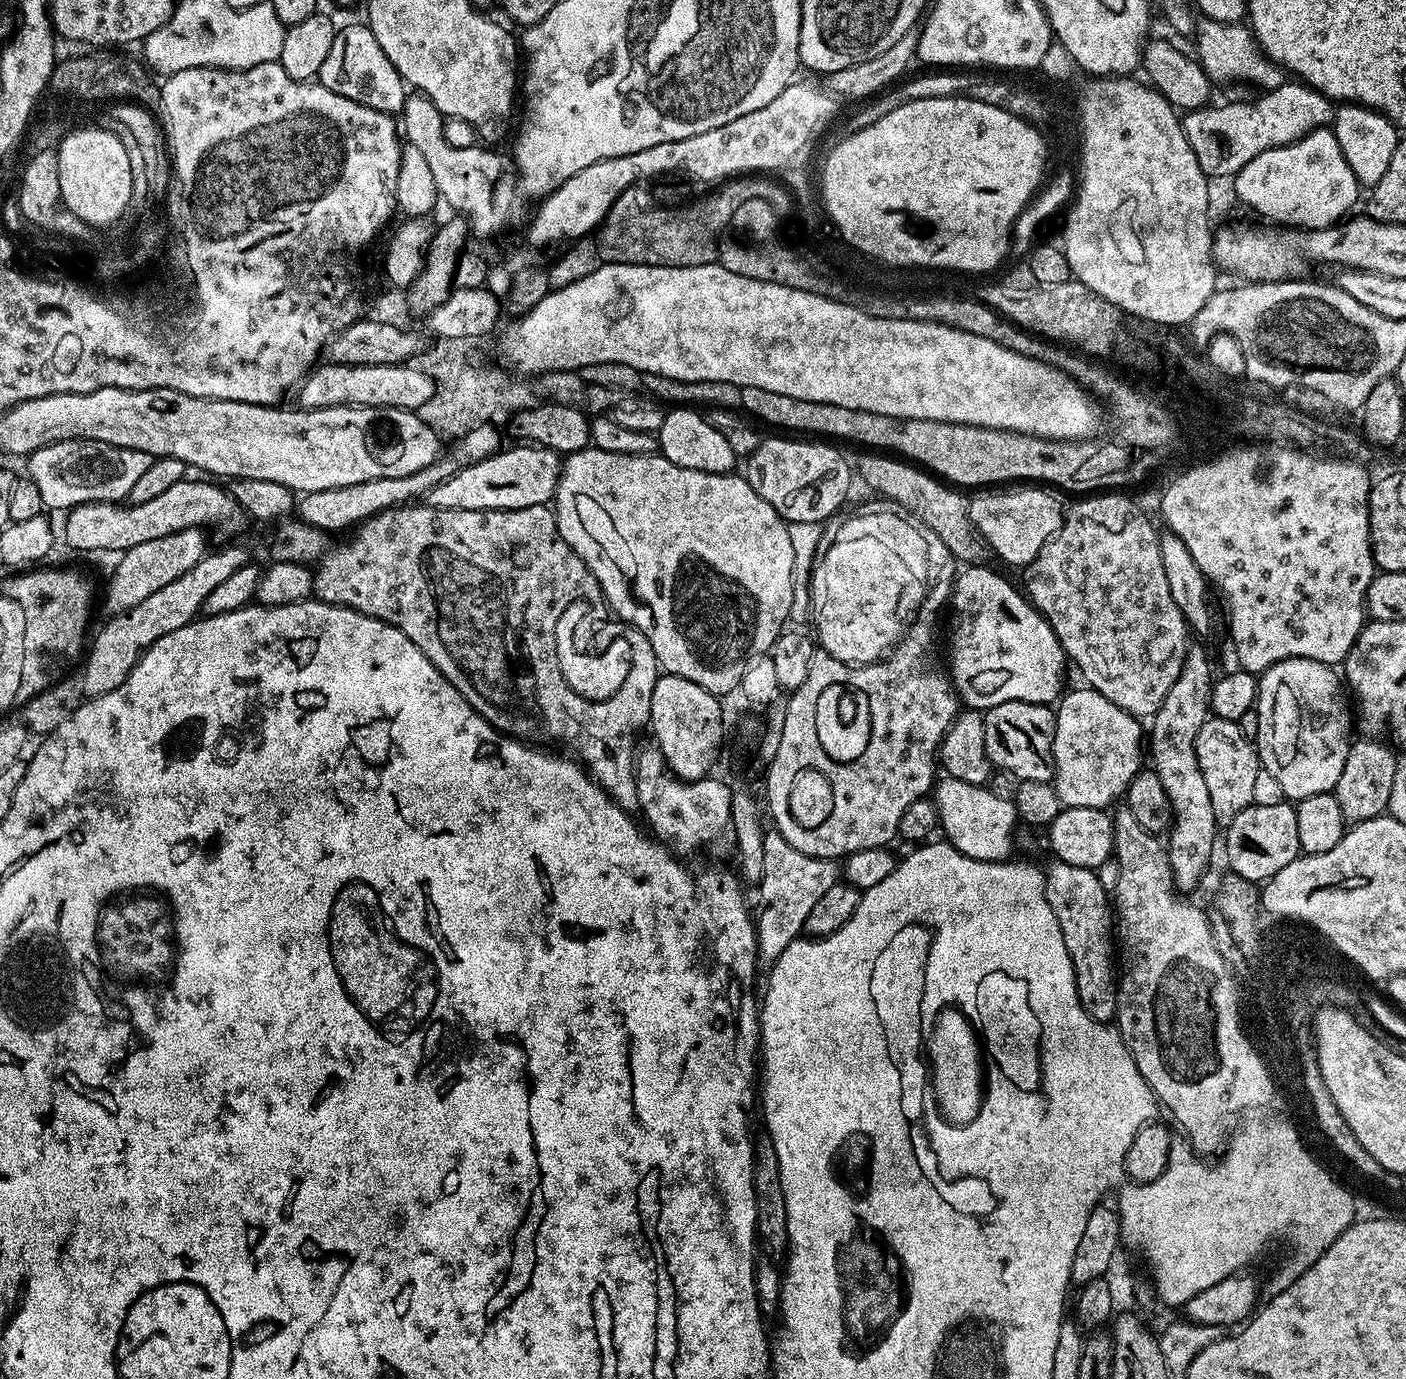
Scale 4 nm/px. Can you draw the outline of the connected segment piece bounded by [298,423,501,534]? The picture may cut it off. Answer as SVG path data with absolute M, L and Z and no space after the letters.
M491 423L478 426L470 430L465 436L455 441L456 449L453 452L445 451L440 459L435 460L430 466L418 470L414 474L406 474L404 478L374 478L370 482L358 482L354 486L338 486L334 490L318 490L301 495L298 500L298 516L305 524L313 524L315 528L321 528L329 534L337 534L343 528L355 529L370 520L379 512L386 512L389 508L398 508L409 502L416 502L419 498L427 497L434 486L441 484L446 478L450 478L466 464L473 464L479 460L485 460L487 456L493 456L501 447L500 436L495 432Z

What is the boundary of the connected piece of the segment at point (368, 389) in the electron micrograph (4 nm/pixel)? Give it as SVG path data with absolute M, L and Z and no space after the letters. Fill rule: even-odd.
M324 362L305 375L298 388L298 404L307 409L351 404L353 407L400 408L416 412L432 398L435 381L429 371L408 368L404 364L353 365Z

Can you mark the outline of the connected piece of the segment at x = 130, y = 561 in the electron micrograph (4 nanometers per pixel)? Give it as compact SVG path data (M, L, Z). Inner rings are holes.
M198 528L178 530L174 534L166 534L166 538L154 538L150 542L142 542L142 546L134 546L129 552L123 553L108 580L108 589L104 592L104 608L108 614L117 616L138 602L146 602L150 594L162 590L162 586L170 586L186 570L198 566L198 562L209 551L208 540L203 531Z

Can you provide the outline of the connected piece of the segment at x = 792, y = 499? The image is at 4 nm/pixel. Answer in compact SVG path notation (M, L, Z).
M808 438L788 439L792 440L761 439L754 454L747 457L748 472L746 471L746 478L750 482L750 486L754 486L757 494L766 502L770 502L770 506L774 506L776 513L788 524L806 522L807 524L823 525L840 512L838 510L843 506L844 499L847 498L848 491L852 488L853 465L851 468L847 458L838 449L831 448L831 446L836 447L831 443L813 442Z

